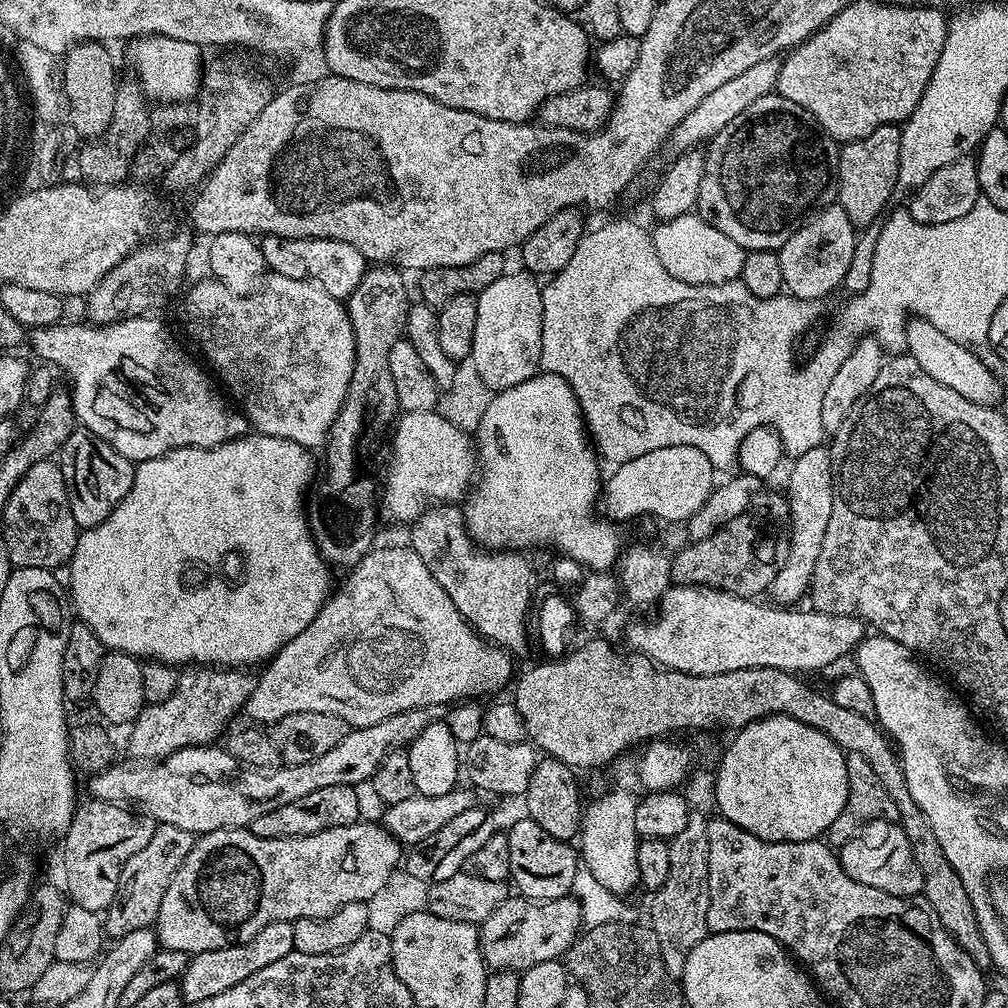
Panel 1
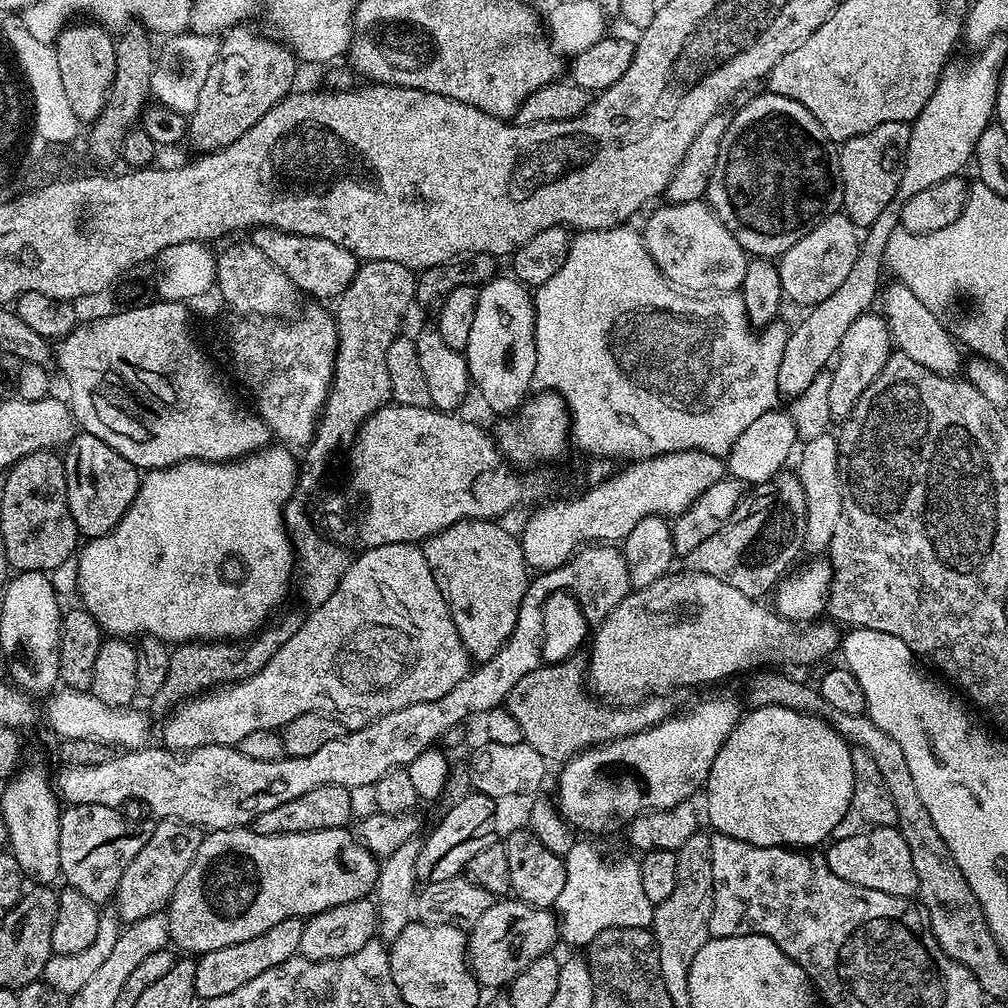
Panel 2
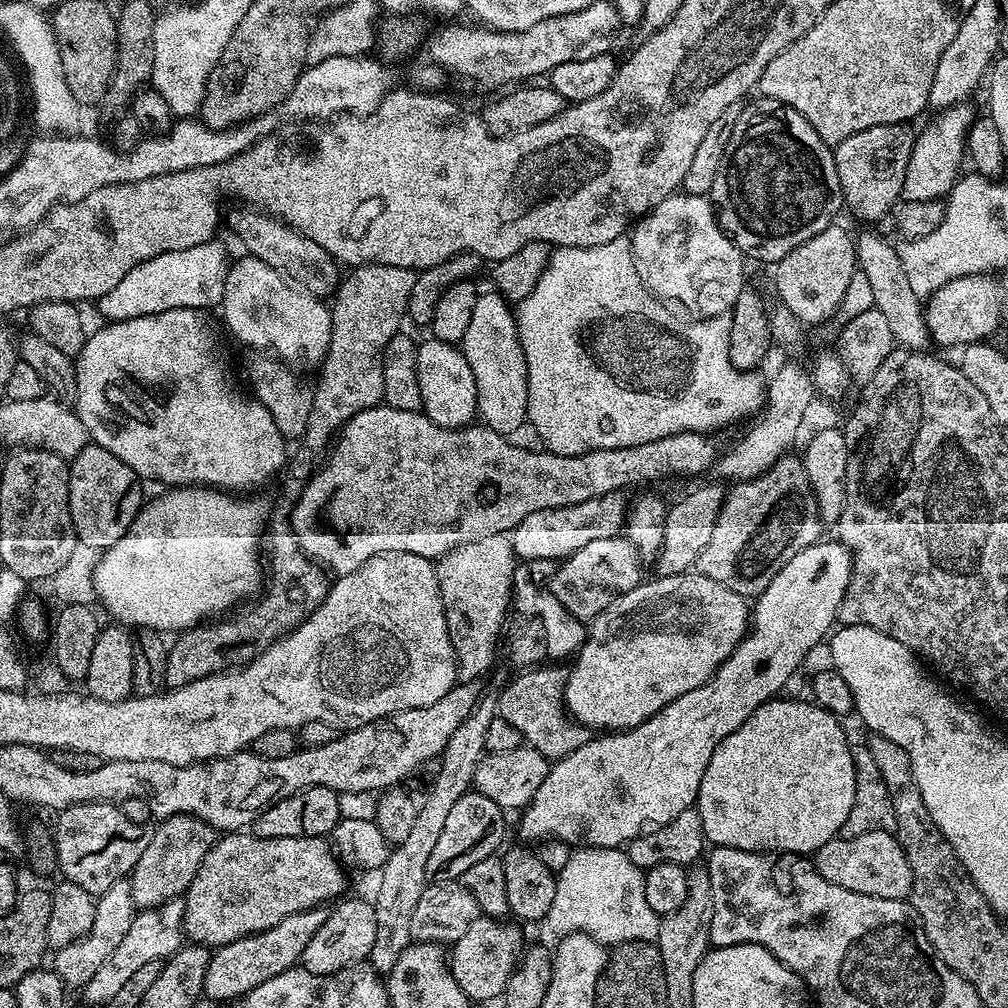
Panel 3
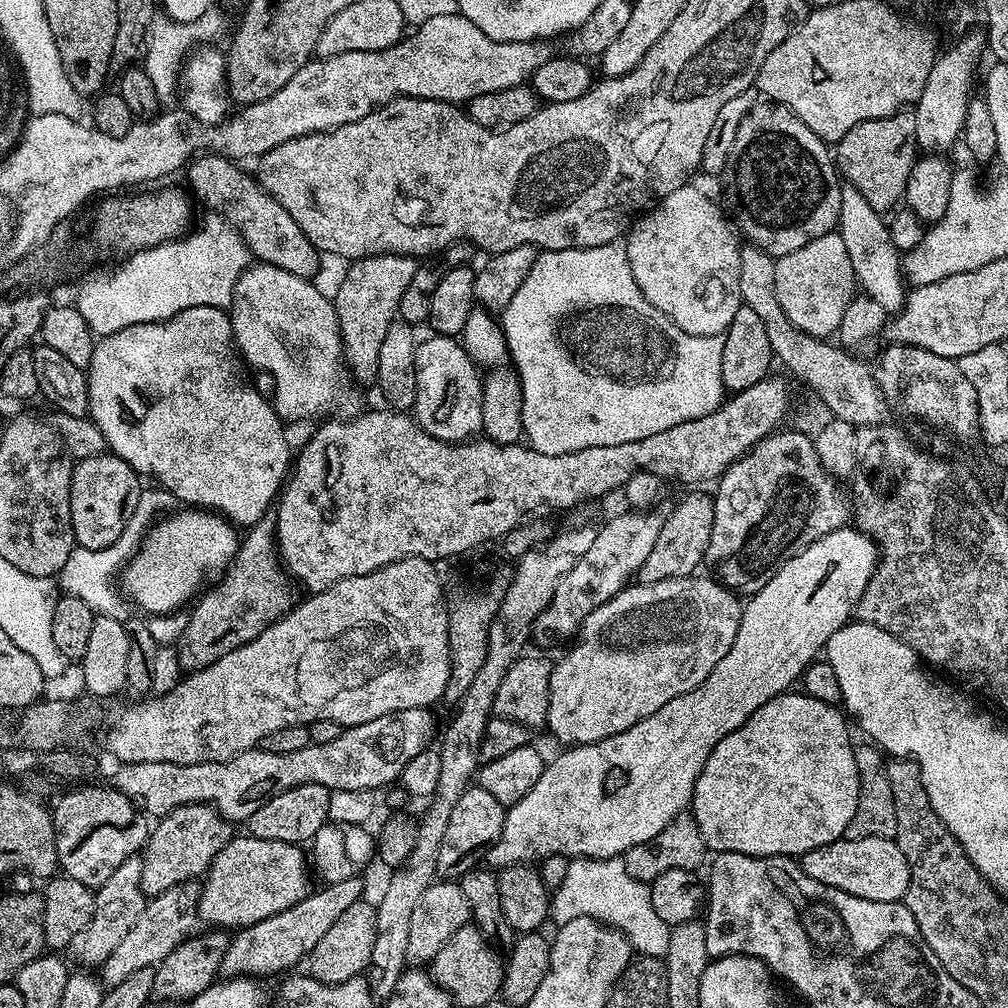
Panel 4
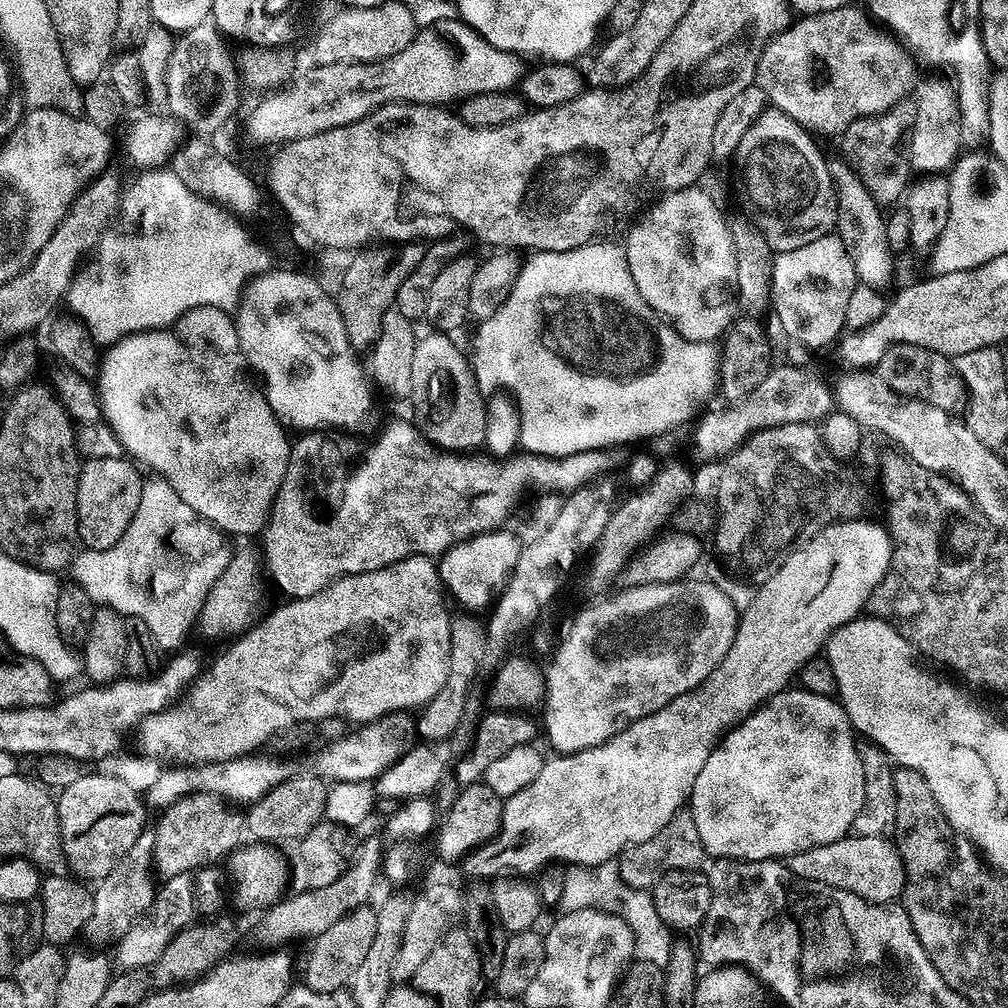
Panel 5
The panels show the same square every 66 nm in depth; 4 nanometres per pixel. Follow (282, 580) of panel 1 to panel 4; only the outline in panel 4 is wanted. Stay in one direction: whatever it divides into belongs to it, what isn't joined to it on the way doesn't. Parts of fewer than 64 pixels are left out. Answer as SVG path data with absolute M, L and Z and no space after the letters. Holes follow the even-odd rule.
M207 510L184 511L188 512L178 513L177 520L164 522L162 520L151 529L146 538L146 547L137 559L138 566L132 578L132 596L140 607L148 611L148 614L172 614L180 610L188 599L191 601L201 591L200 583L203 582L207 572L212 572L215 568L227 569L232 557L236 555L238 532L229 521L217 513Z

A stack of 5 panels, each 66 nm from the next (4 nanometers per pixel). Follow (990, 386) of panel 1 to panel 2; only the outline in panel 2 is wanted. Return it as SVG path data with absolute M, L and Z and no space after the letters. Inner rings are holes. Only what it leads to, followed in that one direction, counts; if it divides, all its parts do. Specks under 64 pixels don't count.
M892 282L888 289L885 287L882 302L883 298L882 315L888 321L888 333L892 336L895 351L906 354L906 358L914 358L914 362L918 362L918 366L926 366L926 370L934 370L943 376L956 376L962 368L961 349L953 337L953 341L948 337L943 322L936 317L939 315L899 282Z

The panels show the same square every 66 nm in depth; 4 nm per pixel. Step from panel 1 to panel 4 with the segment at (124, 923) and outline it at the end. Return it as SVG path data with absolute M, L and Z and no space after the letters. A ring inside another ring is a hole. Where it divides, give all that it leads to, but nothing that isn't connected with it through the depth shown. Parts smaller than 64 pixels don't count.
M187 804L170 810L165 816L159 817L151 829L147 844L142 849L142 890L145 897L151 898L162 894L162 890L170 890L170 886L187 884L203 877L214 858L234 838L233 825L211 804Z

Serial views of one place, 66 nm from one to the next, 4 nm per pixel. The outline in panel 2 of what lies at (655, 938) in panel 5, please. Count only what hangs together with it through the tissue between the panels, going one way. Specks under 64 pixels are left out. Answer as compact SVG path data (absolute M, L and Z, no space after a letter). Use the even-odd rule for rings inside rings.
M576 842L564 857L566 883L558 894L554 911L558 917L558 936L568 944L586 946L602 930L611 928L652 927L654 906L642 890L640 865L633 860L616 860L611 864L592 844Z

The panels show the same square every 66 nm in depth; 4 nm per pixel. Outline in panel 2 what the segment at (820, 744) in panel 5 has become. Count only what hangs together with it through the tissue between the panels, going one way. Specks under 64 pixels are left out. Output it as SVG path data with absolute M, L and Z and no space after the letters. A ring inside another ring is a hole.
M782 706L753 708L747 714L741 715L740 720L734 726L734 730L726 738L726 742L722 742L722 750L718 750L718 758L714 758L714 766L710 766L708 783L702 789L702 797L704 796L704 804L708 807L708 820L712 823L713 829L711 828L711 831L713 833L729 836L730 838L738 838L742 842L750 842L754 846L795 848L797 850L808 850L813 846L820 846L816 845L820 843L823 845L835 833L838 822L842 822L842 818L850 806L850 798L853 794L854 762L852 761L852 748L848 741L842 739L832 729L827 720L818 716L811 716L805 712L799 712L798 710L783 708Z

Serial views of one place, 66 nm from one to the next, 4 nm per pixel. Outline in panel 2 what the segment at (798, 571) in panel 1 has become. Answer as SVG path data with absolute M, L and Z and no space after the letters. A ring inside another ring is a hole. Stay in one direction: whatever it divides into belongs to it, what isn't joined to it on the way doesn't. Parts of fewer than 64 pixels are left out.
M831 431L818 434L814 438L804 440L804 449L800 452L800 469L798 475L802 484L802 494L806 494L806 530L804 531L805 553L824 554L830 546L830 538L834 538L834 526L838 526L838 514L842 514L842 494L840 493L840 445Z

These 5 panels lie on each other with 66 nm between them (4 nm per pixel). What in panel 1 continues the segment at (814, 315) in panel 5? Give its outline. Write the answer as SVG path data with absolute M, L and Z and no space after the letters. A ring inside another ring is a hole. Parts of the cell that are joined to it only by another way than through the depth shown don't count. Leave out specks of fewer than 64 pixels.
M832 202L824 207L813 211L778 250L783 287L800 300L818 302L836 287L840 288L847 276L850 260L854 257L858 230L850 218L846 218L846 210L842 210L839 203Z

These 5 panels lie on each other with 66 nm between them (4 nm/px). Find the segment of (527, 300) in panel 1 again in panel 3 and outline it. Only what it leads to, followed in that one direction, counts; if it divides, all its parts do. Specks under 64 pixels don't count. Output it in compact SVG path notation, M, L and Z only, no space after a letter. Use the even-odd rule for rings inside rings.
M494 290L477 295L470 318L469 329L463 336L460 349L474 373L476 388L476 408L479 419L485 427L495 430L500 435L511 435L521 425L524 426L528 415L529 382L526 370L525 352L517 338L516 317L511 305Z

